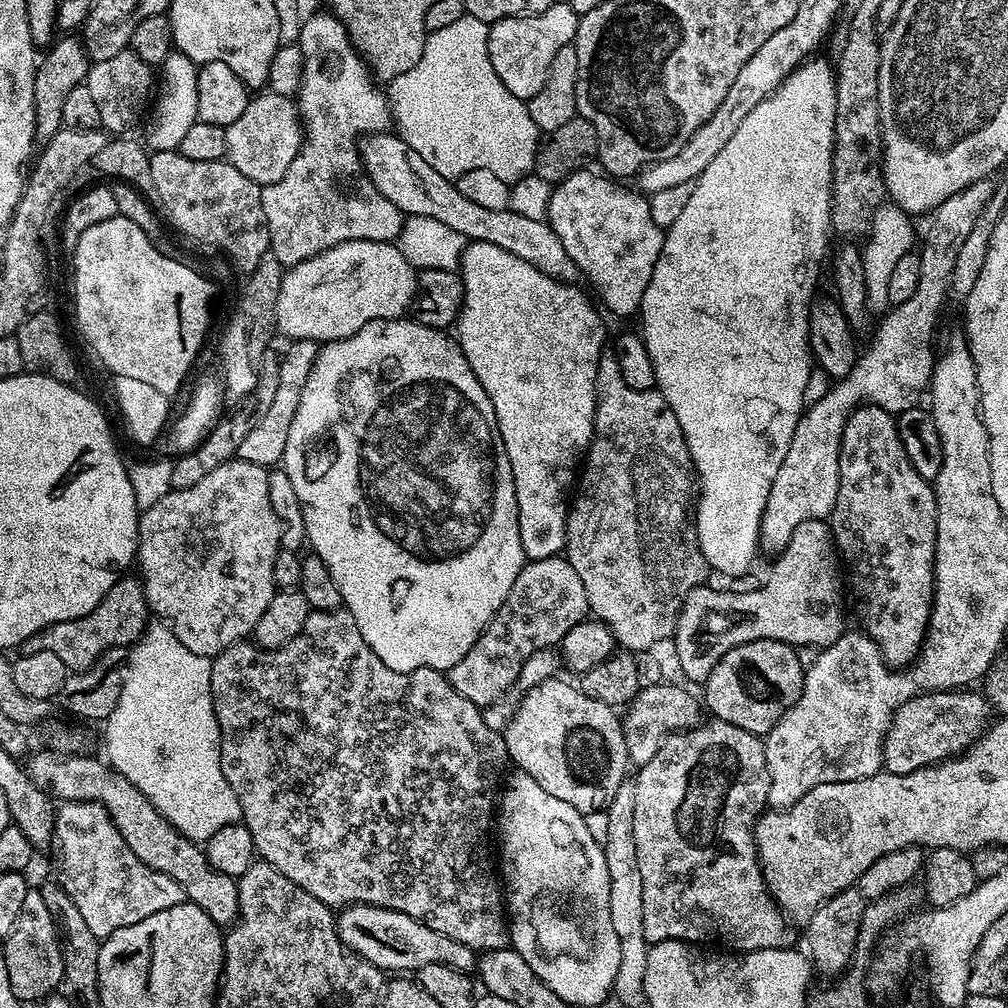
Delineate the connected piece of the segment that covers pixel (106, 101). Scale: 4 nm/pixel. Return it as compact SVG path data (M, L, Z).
M125 50L114 54L114 58L106 58L106 62L95 62L89 67L86 83L90 94L98 105L100 128L112 134L124 134L145 115L154 96L153 65L142 62L138 54Z

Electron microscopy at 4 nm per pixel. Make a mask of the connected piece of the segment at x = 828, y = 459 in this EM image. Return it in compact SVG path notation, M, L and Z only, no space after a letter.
M991 179L979 180L966 190L946 198L931 213L932 225L924 236L924 245L919 245L920 273L918 274L918 286L911 298L906 302L889 307L884 317L879 317L874 331L871 333L872 341L868 349L861 351L854 362L854 370L844 380L835 381L829 387L818 402L808 404L800 414L800 421L794 430L794 438L790 438L790 450L786 450L786 458L782 458L782 466L778 466L778 474L770 486L770 498L766 498L766 510L762 514L760 523L759 547L764 548L771 554L783 552L790 542L797 526L802 522L811 520L824 520L831 517L836 499L838 498L838 482L840 481L840 451L842 450L842 438L846 430L846 422L852 411L862 404L876 404L879 408L885 408L887 412L899 414L917 407L921 403L920 395L929 391L932 382L932 368L936 365L937 349L932 349L932 339L936 336L936 323L940 320L940 310L948 300L948 287L950 286L950 274L954 270L954 262L958 262L958 250L962 242L970 234L974 222L978 222L978 214L982 214L984 204L990 202L992 189Z

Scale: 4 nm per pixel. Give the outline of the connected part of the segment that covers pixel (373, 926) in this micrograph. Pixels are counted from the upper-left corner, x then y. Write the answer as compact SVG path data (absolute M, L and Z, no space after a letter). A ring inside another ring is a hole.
M369 904L347 905L336 916L336 932L350 951L388 974L408 974L411 968L413 971L431 964L445 964L459 972L471 973L478 964L477 953L470 946L454 942L454 938L430 930L430 926L420 920L389 908L375 908Z

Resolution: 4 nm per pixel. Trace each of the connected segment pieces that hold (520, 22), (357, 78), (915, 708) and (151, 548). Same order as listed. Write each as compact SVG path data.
M558 2L530 16L511 16L495 20L488 29L488 53L494 74L502 78L502 86L514 94L514 98L527 101L542 90L550 62L554 62L562 46L573 43L580 25L580 16L567 2Z
M331 11L316 12L305 19L300 39L304 65L300 91L294 99L300 110L300 123L304 129L304 142L301 144L290 170L278 178L278 182L263 185L262 210L266 214L266 226L270 230L270 255L278 262L291 266L310 258L319 252L330 250L342 242L369 240L370 242L392 242L400 235L402 213L390 198L382 198L364 173L360 160L358 137L361 134L383 132L390 124L390 105L385 89L374 79L363 56L356 51L344 24Z
M976 690L924 692L910 698L892 715L884 734L883 771L910 774L931 764L941 764L950 756L958 756L979 738L990 723L990 705Z
M239 458L226 461L218 470L210 470L206 478L194 482L189 488L178 488L167 492L154 506L143 509L140 517L140 537L136 547L135 563L140 564L139 579L144 585L144 597L148 603L151 615L157 621L167 624L168 628L186 646L186 650L194 650L194 654L202 654L214 658L222 650L226 650L231 644L239 644L247 641L256 631L258 618L262 618L266 606L270 606L270 598L277 594L276 583L274 582L274 558L280 553L280 523L270 506L270 482L268 481L269 469L262 466L254 466L254 462L246 462Z

